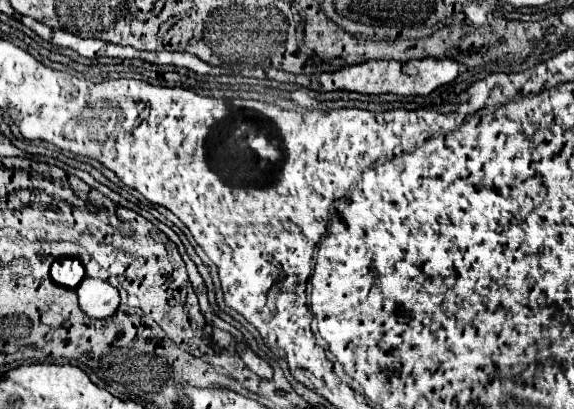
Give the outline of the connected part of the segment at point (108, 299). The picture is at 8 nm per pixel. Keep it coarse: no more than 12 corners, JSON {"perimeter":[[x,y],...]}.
{"perimeter":[[93,277],[77,285],[81,309],[93,319],[119,307],[117,289]]}

